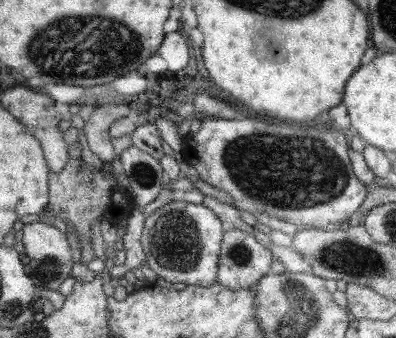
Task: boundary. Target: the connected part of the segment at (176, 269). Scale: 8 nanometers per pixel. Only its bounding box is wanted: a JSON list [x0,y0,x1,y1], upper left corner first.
[142,197,222,287]

